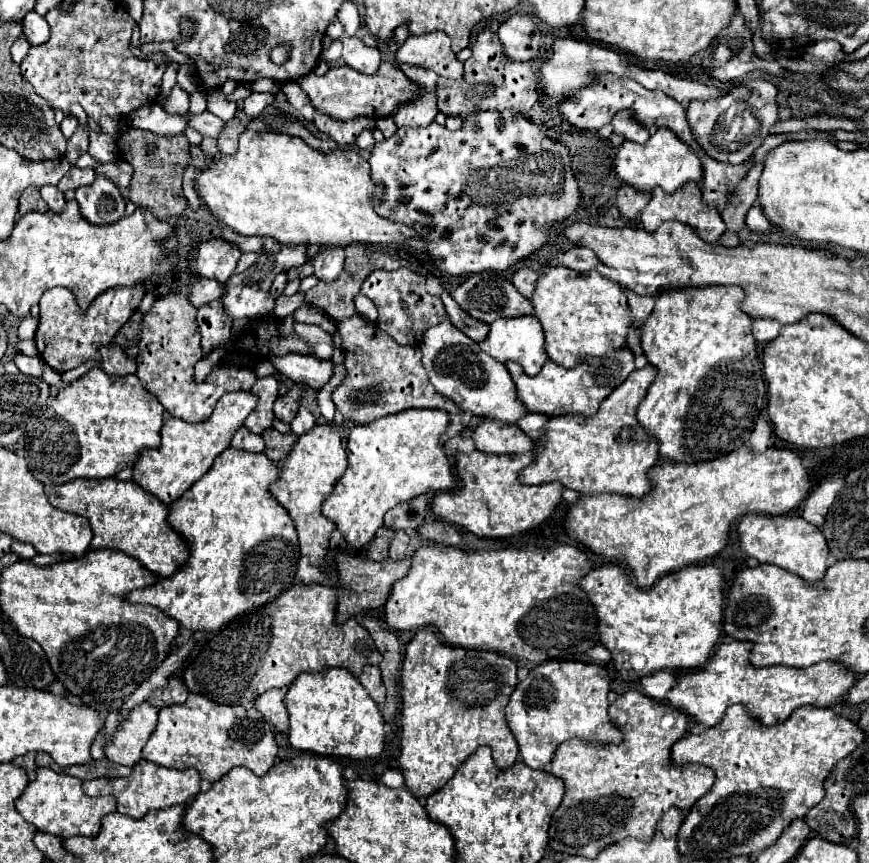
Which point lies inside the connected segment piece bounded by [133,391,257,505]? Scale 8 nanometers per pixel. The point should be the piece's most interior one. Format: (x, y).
(187, 451)

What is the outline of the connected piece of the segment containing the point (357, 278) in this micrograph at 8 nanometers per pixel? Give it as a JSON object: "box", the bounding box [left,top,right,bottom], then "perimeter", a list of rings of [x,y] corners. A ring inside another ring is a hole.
{"box":[305,245,373,321],"perimeter":[[[363,245],[345,247],[343,273],[331,283],[319,281],[311,291],[305,293],[305,301],[309,305],[319,307],[335,321],[357,315],[355,297],[359,295],[359,289],[361,289],[361,283],[365,281],[365,277],[373,271],[373,267],[369,263],[371,255],[373,253],[367,253]]]}

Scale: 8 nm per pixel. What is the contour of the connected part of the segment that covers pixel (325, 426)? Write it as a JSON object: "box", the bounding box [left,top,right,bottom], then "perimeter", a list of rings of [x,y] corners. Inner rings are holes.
{"box":[269,423,347,565],"perimeter":[[[317,423],[311,431],[299,435],[297,445],[293,445],[293,449],[289,451],[289,457],[285,457],[281,465],[277,481],[269,489],[271,495],[277,501],[281,501],[281,505],[291,515],[299,535],[301,555],[307,555],[311,565],[323,563],[329,551],[329,535],[335,529],[335,525],[327,517],[323,517],[321,503],[333,491],[345,467],[347,467],[347,453],[341,443],[341,435],[337,427],[331,423]]]}

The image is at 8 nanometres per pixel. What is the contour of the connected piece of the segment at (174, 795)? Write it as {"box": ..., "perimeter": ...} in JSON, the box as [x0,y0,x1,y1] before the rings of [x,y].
{"box":[83,759,201,819],"perimeter":[[[141,759],[133,767],[133,773],[129,777],[119,777],[119,779],[103,777],[103,779],[93,779],[93,781],[83,781],[85,795],[89,795],[89,797],[113,795],[117,799],[117,813],[129,815],[133,819],[141,819],[151,809],[169,809],[173,805],[189,803],[199,793],[199,785],[201,785],[201,777],[199,777],[197,769],[177,771],[177,769],[159,767],[145,759]]]}

